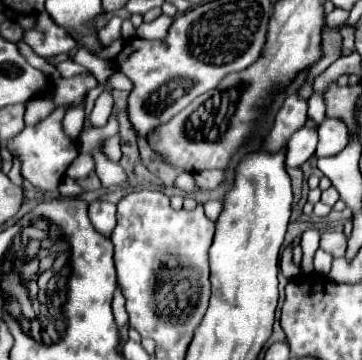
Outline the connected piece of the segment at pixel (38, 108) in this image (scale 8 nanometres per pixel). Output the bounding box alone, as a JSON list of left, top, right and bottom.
[24,98,54,125]

